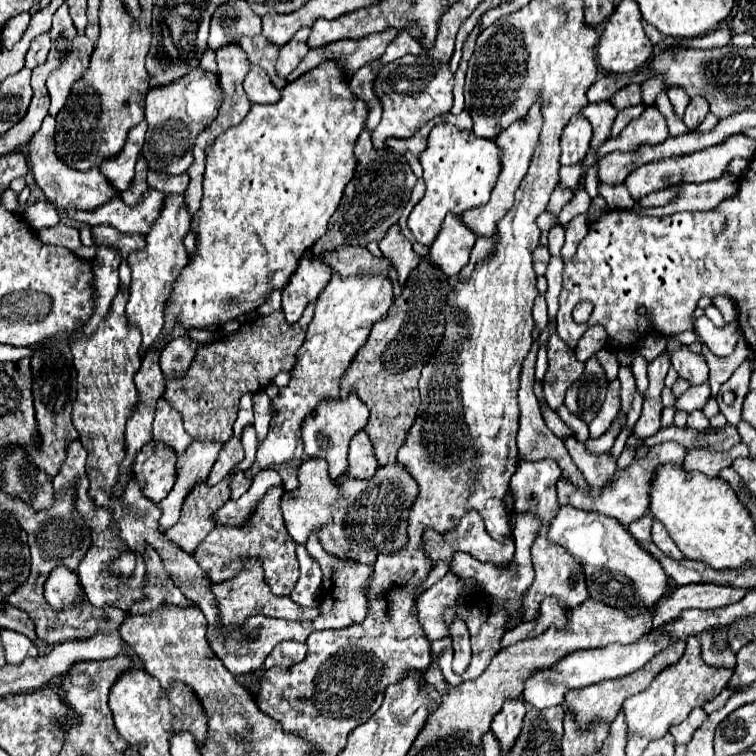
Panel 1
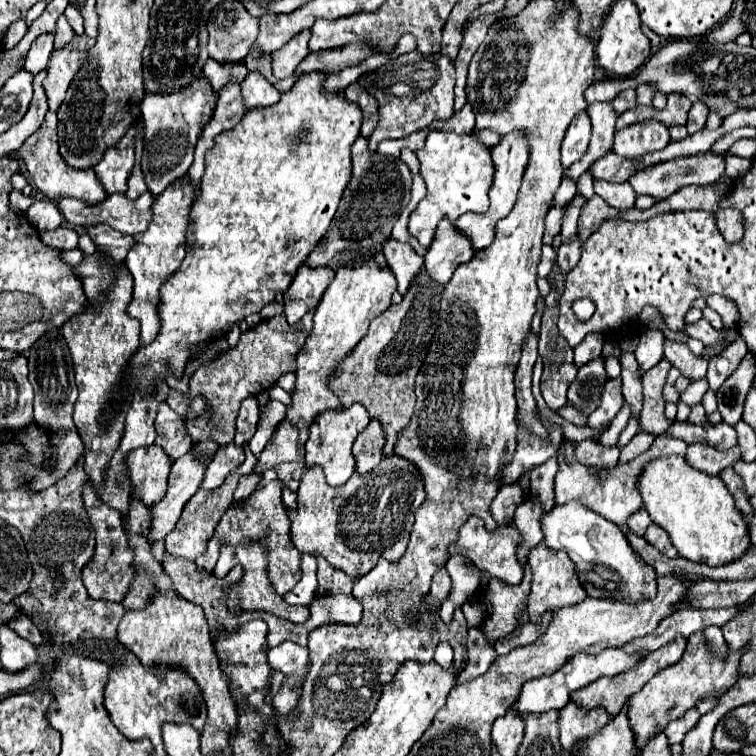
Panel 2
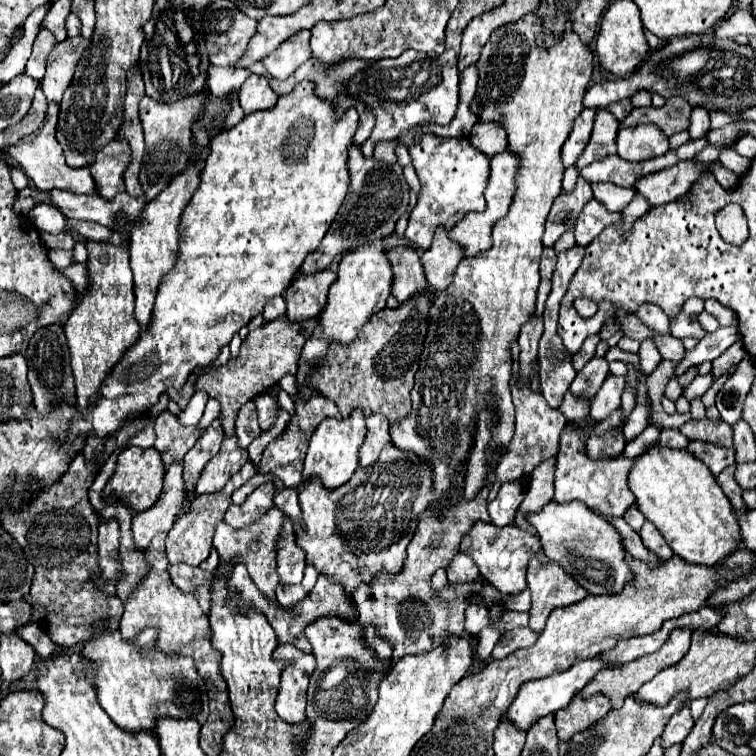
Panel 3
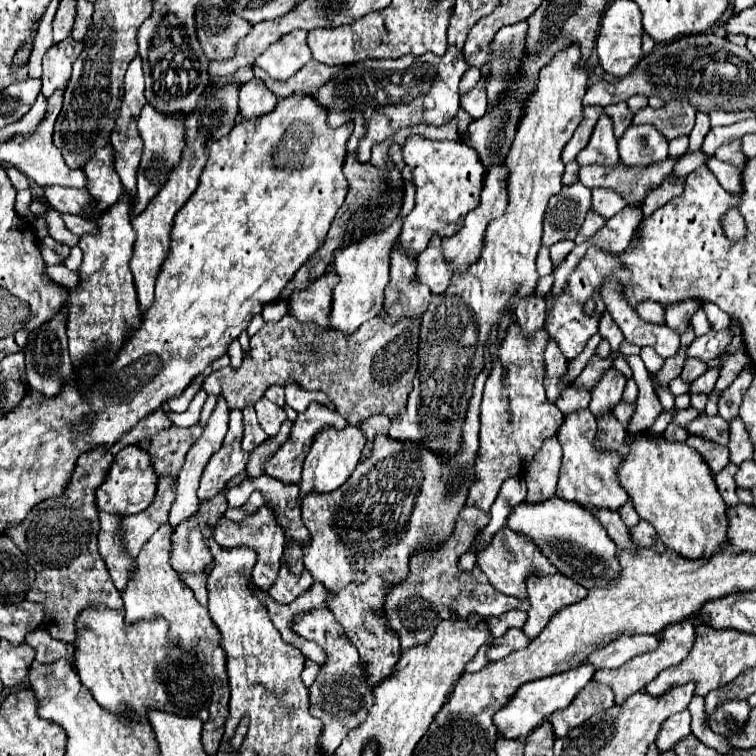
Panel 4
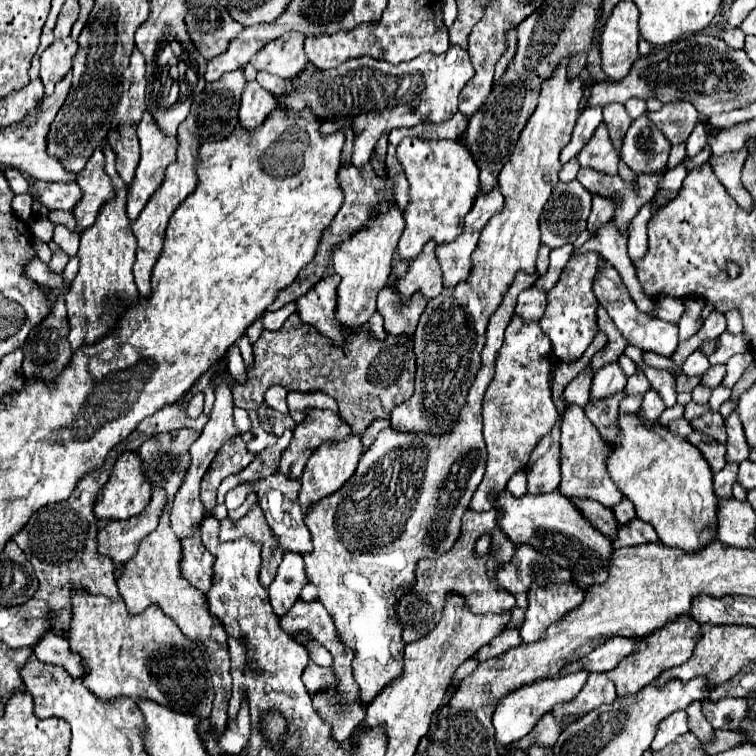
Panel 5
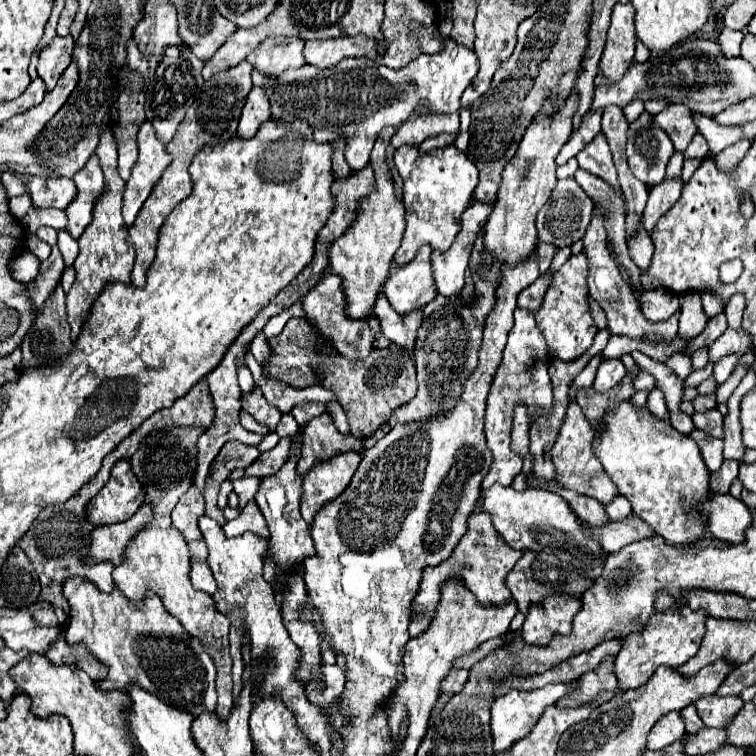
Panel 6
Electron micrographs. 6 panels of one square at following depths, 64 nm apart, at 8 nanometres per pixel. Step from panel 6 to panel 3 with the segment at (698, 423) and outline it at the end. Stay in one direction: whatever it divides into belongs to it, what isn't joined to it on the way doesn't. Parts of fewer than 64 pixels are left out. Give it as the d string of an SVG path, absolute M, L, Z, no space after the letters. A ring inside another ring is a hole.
M710 418L690 420L680 428L680 432L684 432L688 440L704 440L716 446L732 448L732 426L726 424L724 420L716 420L716 422Z

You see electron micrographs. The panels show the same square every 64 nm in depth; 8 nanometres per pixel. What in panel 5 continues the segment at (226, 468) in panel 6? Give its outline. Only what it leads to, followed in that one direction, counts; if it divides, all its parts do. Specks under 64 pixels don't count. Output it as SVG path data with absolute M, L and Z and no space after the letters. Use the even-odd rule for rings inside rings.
M240 438L228 440L218 450L216 458L212 460L212 464L202 480L202 502L208 510L208 514L212 514L214 506L216 506L216 490L218 490L220 482L230 474L244 470L252 460L254 460L254 454L248 452L246 444Z

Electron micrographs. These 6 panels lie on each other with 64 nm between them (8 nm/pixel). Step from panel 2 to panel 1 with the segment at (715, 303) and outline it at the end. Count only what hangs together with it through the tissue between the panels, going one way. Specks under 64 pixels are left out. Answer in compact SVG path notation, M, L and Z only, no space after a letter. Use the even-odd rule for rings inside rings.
M714 296L714 298L712 298L712 304L720 310L720 314L722 314L722 316L724 316L724 320L726 320L726 324L736 322L738 312L736 312L736 306L734 306L734 302L732 302L730 298L724 298L724 296Z

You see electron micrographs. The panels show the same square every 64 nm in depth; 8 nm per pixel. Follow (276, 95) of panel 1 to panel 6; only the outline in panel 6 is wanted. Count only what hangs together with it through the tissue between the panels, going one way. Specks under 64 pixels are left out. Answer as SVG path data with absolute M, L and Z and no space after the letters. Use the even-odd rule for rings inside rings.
M252 88L252 92L248 94L248 104L244 106L236 134L242 138L252 138L268 118L270 118L268 98L264 96L264 92L260 92L260 88Z

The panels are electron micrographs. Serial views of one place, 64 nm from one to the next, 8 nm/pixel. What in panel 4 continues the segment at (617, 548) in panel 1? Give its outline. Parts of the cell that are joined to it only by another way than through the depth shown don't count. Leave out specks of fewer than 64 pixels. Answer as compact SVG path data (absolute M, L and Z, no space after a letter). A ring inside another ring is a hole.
M558 496L532 504L524 500L514 506L506 526L530 538L564 576L576 580L588 590L602 588L612 578L616 578L616 572L620 572L612 538L604 532L604 528L600 528L600 522L596 522L596 518L576 502L560 500Z

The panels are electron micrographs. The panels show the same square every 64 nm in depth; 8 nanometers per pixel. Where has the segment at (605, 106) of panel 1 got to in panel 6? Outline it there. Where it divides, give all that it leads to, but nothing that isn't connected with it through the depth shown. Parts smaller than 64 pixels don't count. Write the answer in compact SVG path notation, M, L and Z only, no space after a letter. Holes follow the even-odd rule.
M602 132L576 156L576 160L578 160L582 170L602 178L616 192L620 192L620 184L618 184L618 178L616 178L616 168L612 164L612 154L610 154L608 142L604 140Z

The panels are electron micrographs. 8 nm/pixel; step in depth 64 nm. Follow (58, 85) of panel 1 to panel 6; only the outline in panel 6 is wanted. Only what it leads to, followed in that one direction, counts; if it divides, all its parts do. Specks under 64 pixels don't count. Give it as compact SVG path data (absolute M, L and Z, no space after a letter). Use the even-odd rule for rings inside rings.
M70 34L68 36L54 36L54 40L40 50L38 76L46 82L48 90L52 90L56 86L56 80L70 64L72 50L74 50L74 40Z

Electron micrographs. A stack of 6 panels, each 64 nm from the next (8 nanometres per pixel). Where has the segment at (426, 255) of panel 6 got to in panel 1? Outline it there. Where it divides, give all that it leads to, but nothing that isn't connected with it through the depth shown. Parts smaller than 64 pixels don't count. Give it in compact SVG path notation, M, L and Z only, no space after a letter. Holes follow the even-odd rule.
M448 214L436 240L430 246L428 262L442 272L442 278L448 280L468 264L474 242L476 236L472 236L472 232L460 224L460 216Z

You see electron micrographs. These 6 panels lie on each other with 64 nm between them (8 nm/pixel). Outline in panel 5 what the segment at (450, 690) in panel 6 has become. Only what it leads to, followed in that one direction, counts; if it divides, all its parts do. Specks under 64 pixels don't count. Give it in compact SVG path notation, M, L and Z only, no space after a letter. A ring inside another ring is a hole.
M474 658L466 660L466 662L464 662L456 672L454 672L454 676L452 676L452 680L450 680L450 686L456 688L456 686L458 686L458 684L460 684L460 682L462 682L462 680L464 680L464 678L474 670L474 668L476 668L476 666L478 666L478 660L474 660Z

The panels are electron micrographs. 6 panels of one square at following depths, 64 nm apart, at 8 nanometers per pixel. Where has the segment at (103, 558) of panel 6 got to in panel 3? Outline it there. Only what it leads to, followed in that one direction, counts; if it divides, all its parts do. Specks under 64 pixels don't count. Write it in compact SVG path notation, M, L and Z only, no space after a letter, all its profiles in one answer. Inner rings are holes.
M182 464L166 468L164 486L158 502L152 508L134 514L132 536L134 536L134 546L138 550L144 550L156 532L170 532L170 528L174 526L176 512L180 510L180 500L184 500L184 484L180 476L182 476Z

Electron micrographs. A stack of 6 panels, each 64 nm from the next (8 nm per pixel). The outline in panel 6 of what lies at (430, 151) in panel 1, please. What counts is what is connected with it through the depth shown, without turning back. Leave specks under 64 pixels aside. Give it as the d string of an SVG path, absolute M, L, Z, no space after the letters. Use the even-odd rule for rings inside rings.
M402 146L396 150L394 166L404 180L406 204L406 232L398 252L394 254L394 262L404 266L424 244L430 244L432 250L440 252L446 252L452 246L460 230L460 216L470 206L472 192L478 184L478 170L470 160L466 160L466 154L456 150L456 146L436 148L426 154L420 154L416 146Z

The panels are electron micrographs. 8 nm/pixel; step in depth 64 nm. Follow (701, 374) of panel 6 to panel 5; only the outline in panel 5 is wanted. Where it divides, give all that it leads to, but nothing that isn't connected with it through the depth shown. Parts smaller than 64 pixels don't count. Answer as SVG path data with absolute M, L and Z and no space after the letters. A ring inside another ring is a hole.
M678 374L676 376L676 388L678 388L678 392L692 392L698 384L700 384L700 380L702 380L702 376L686 376L686 374Z

